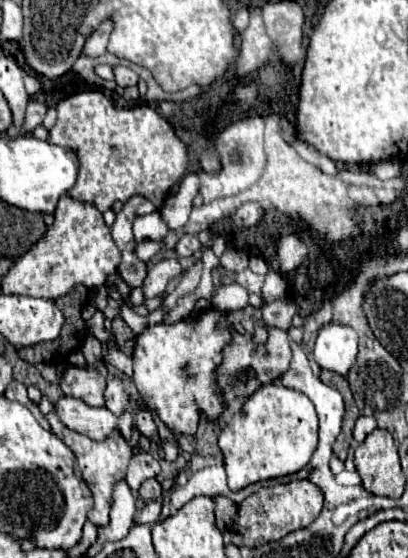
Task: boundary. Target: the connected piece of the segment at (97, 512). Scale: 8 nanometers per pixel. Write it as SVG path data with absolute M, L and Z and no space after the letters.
M50 411L46 415L46 421L50 423L52 433L56 433L56 437L60 437L72 449L72 453L76 455L76 463L80 467L82 479L86 481L86 485L90 487L90 491L94 495L94 507L88 511L88 519L94 525L106 525L108 523L108 513L110 513L110 507L112 507L112 489L114 489L114 485L118 481L122 481L126 477L126 465L128 465L128 461L132 457L130 445L126 443L126 439L120 435L118 429L112 431L108 439L94 441L94 439L90 439L86 435L80 435L80 433L68 429L66 425L62 425L54 411Z

